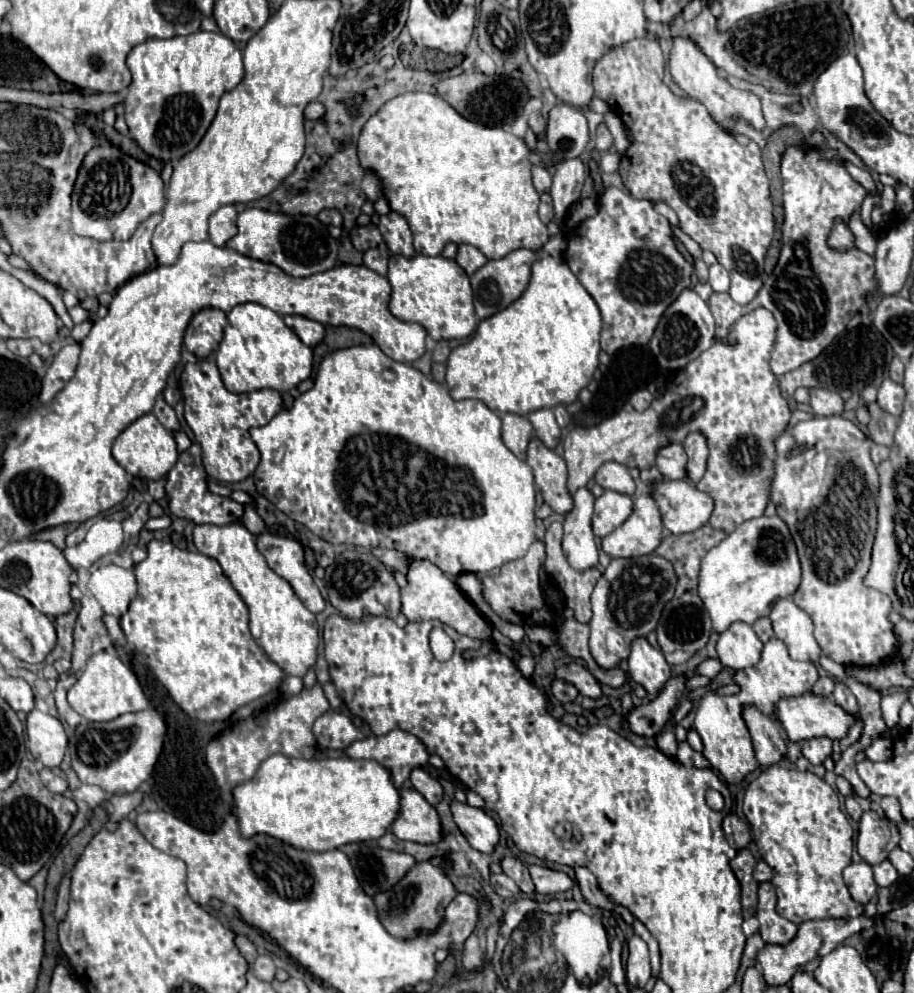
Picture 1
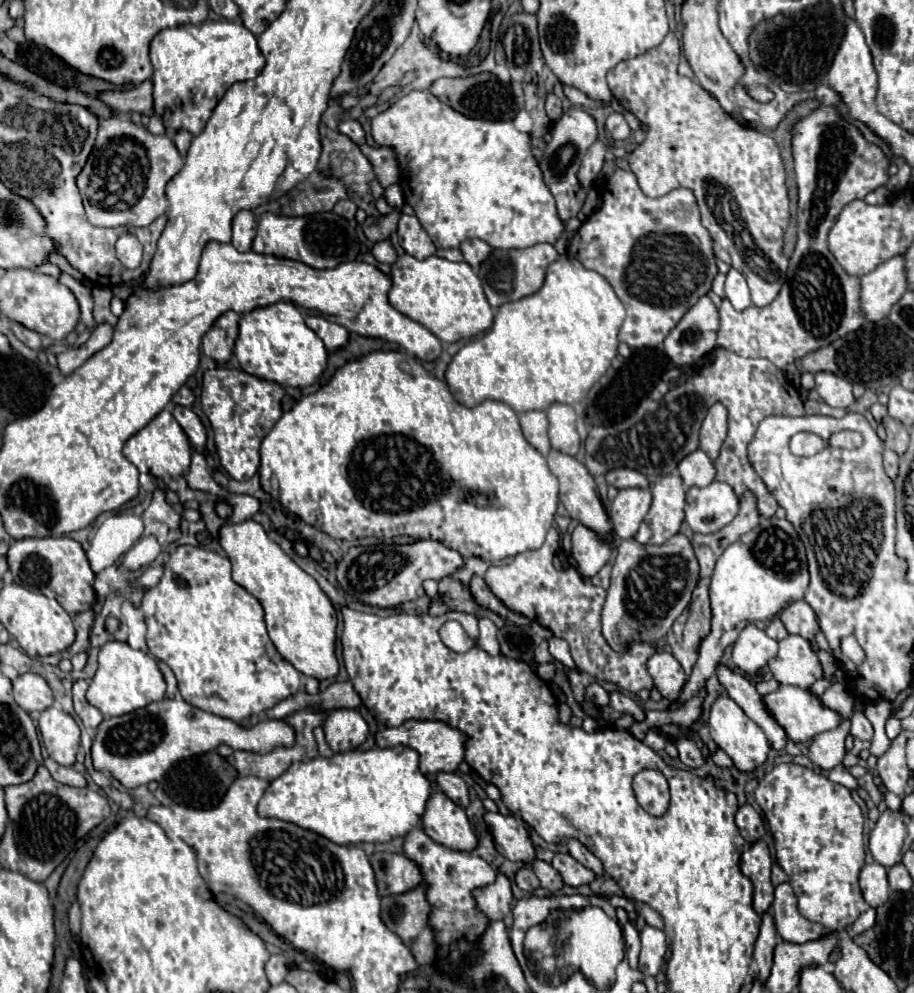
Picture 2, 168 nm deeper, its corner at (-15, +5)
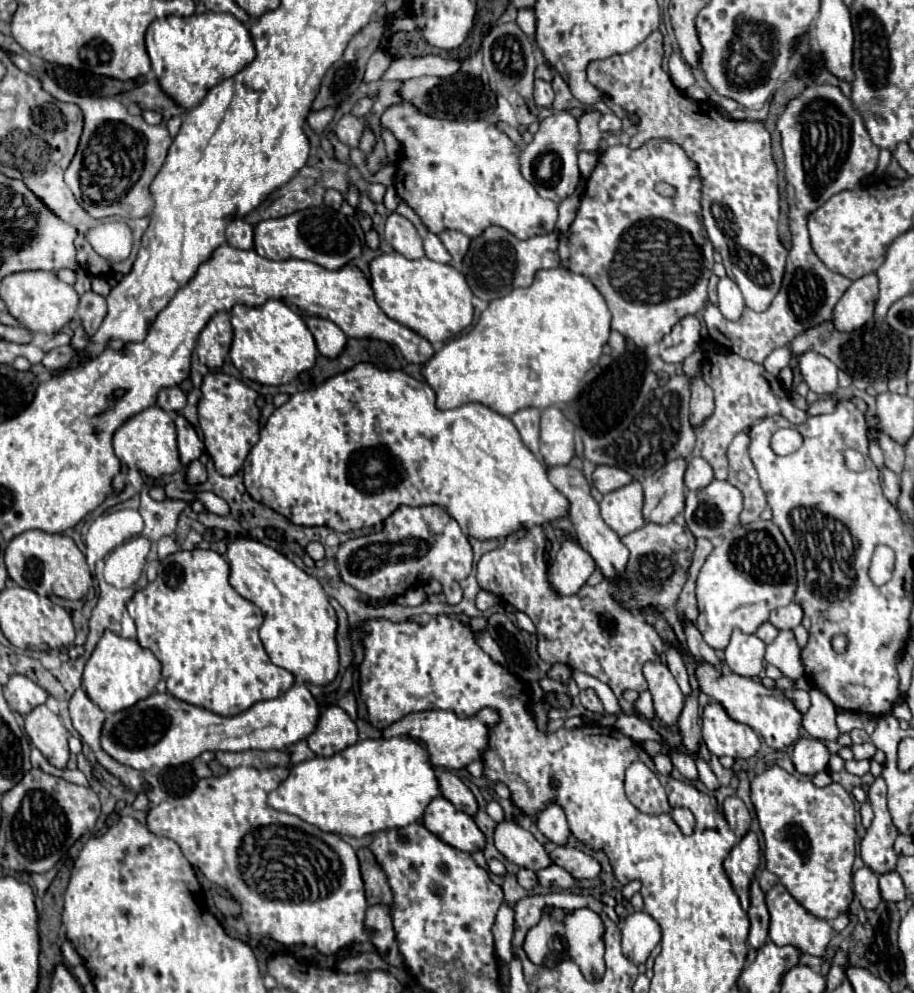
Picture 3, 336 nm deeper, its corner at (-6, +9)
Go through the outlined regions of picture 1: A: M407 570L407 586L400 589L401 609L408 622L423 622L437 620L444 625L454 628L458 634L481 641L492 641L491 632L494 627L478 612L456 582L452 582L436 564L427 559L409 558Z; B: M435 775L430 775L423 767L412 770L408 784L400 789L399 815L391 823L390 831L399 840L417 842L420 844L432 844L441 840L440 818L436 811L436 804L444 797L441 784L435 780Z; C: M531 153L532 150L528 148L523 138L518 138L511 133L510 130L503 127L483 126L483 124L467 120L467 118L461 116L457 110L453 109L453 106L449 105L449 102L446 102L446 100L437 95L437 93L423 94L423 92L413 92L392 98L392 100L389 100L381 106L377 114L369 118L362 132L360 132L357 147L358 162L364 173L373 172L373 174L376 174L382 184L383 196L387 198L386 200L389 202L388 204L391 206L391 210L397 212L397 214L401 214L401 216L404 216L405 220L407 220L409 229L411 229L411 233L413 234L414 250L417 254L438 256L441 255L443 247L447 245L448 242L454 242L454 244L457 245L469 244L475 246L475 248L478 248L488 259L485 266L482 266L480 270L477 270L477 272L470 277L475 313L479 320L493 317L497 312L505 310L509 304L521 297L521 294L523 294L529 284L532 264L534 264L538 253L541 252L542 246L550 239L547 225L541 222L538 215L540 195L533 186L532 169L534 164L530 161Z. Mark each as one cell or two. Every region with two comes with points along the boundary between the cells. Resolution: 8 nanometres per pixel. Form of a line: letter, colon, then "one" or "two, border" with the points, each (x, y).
A: one
B: two, border (408, 785), (414, 787), (434, 807)
C: two, border (537, 253), (533, 249), (519, 247), (502, 257), (488, 260)

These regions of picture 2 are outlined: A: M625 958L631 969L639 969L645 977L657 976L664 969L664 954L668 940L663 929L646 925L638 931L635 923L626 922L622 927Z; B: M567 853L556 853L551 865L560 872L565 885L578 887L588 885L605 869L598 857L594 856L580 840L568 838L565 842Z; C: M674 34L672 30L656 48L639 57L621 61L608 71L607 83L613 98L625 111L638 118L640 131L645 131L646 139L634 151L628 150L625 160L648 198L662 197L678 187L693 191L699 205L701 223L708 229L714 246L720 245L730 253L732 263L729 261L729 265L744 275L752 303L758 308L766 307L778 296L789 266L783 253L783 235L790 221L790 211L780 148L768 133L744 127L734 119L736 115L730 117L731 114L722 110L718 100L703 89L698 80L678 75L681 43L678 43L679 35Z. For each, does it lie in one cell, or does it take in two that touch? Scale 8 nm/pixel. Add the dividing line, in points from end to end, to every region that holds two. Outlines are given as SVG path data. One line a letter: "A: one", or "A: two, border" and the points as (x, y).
A: two, border (640, 931), (638, 933), (641, 949), (639, 951), (637, 968)
B: two, border (567, 853), (589, 868), (596, 876)
C: one

